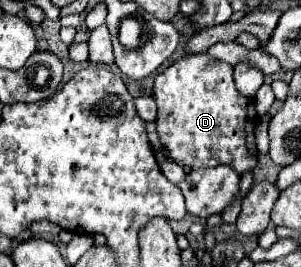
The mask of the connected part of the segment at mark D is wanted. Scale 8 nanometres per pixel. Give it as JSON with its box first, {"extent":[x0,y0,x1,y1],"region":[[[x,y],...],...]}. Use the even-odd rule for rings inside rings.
{"extent":[154,55,256,175],"region":[[[184,55],[154,79],[154,101],[158,105],[158,137],[170,155],[188,169],[230,163],[240,175],[256,167],[254,145],[256,109],[254,101],[238,93],[232,67],[210,55]]]}

